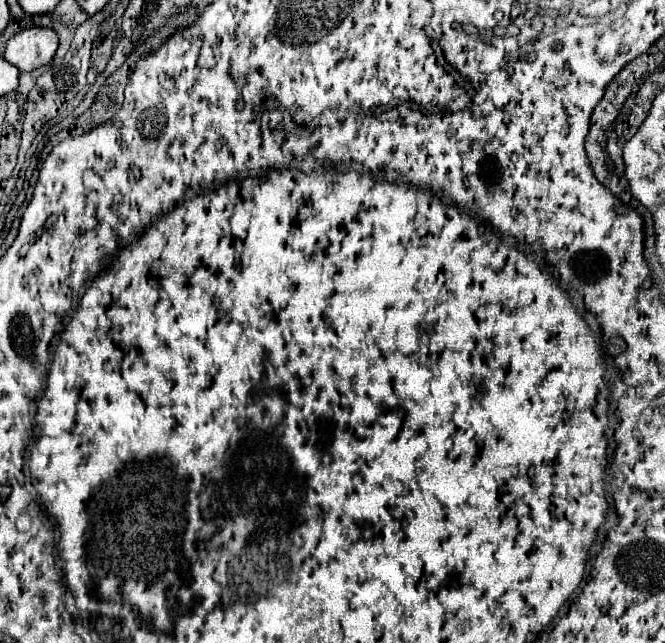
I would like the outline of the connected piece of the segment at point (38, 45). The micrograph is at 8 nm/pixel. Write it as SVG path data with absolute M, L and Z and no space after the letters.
M26 28L6 44L4 58L20 72L34 72L52 62L58 50L58 36L48 28Z

